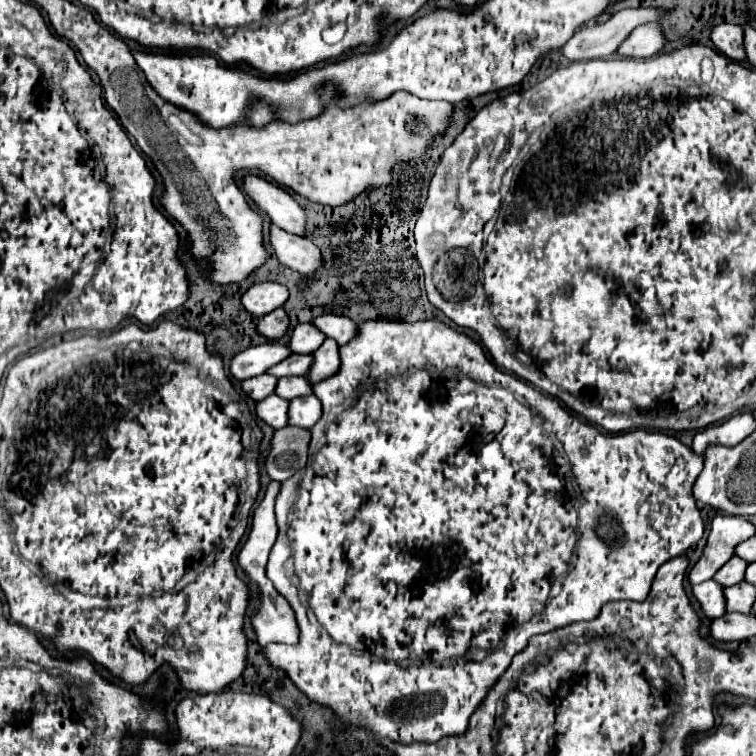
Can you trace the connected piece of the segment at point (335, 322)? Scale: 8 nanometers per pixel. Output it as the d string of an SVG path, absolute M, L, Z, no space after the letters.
M322 314L318 318L312 320L312 324L316 328L320 328L328 338L334 338L338 340L340 346L348 344L350 340L356 338L358 334L358 324L352 322L350 318L346 316L336 316L336 314Z

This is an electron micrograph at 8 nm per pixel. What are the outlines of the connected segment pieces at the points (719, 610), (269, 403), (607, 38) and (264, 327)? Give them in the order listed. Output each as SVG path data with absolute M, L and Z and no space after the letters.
M708 580L694 586L694 596L700 602L704 614L708 618L720 618L726 614L726 598L724 598L724 586L716 580Z
M270 394L266 400L258 402L256 406L258 418L276 430L284 428L288 426L288 404L290 404L288 400L282 400L280 396Z
M636 8L636 10L618 10L604 24L584 26L572 36L564 46L562 54L568 60L590 60L590 58L608 58L628 34L642 24L658 22L664 16L662 8Z
M278 308L274 312L270 312L268 316L260 318L258 322L258 332L270 340L278 340L286 334L288 330L288 324L290 324L290 318L286 314L284 308Z

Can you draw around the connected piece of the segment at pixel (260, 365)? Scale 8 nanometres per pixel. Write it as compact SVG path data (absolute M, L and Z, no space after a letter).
M266 342L260 346L252 346L244 352L238 352L232 358L232 374L238 380L254 378L258 374L264 374L274 364L286 360L290 354L292 354L292 350L278 342Z

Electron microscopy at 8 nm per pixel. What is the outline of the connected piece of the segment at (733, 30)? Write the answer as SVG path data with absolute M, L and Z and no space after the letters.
M720 24L718 28L712 30L712 42L728 58L732 58L736 62L746 60L742 26L738 26L738 24Z

